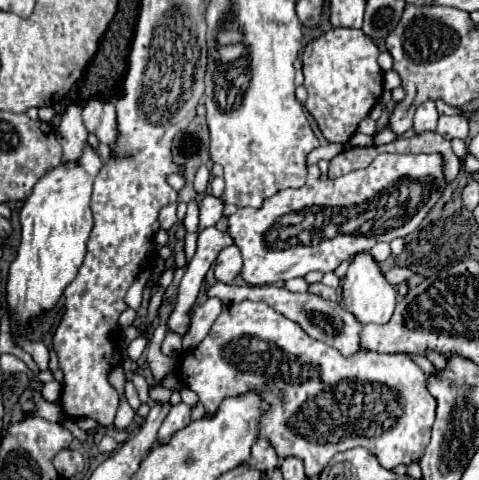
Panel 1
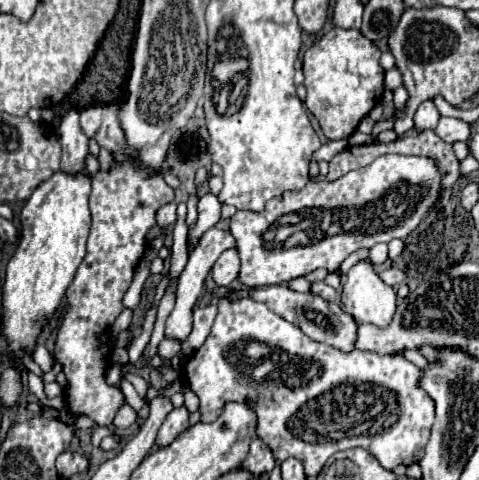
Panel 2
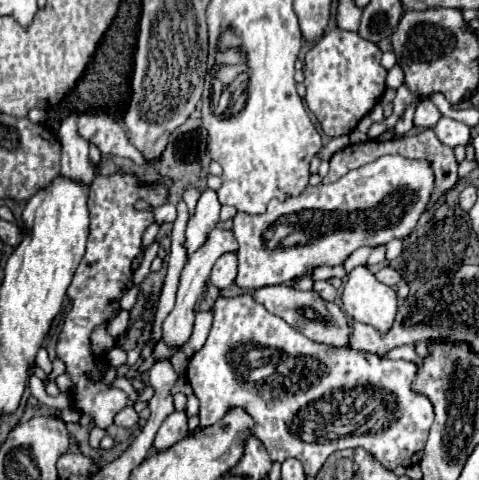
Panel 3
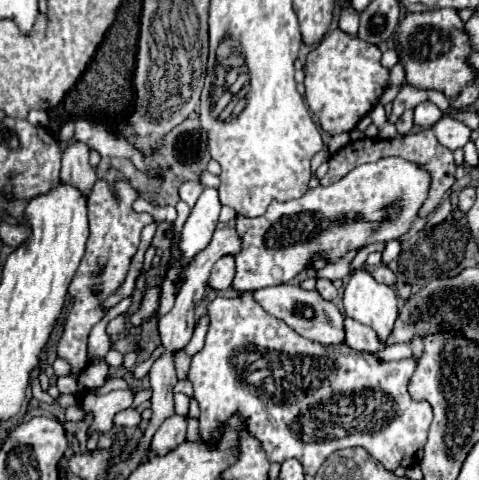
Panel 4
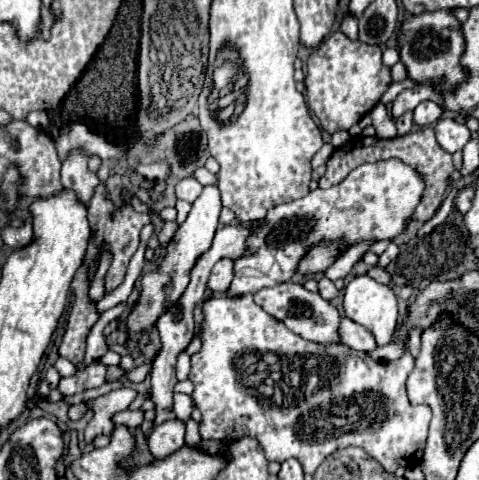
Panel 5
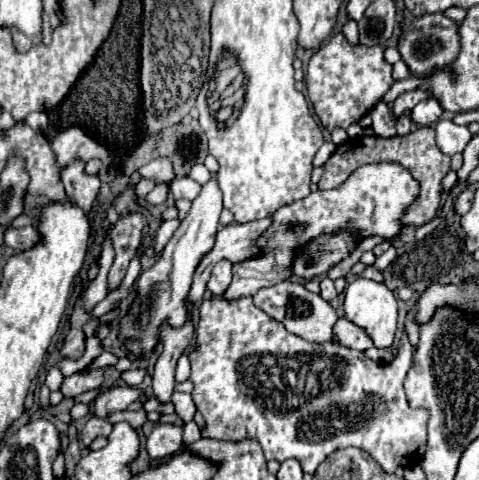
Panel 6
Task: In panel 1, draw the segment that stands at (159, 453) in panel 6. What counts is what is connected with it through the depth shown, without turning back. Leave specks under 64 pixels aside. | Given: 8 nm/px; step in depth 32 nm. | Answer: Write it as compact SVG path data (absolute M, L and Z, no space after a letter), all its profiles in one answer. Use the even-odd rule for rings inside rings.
M184 402L172 406L170 412L168 412L168 416L164 418L164 422L162 422L162 426L160 426L158 440L160 440L160 442L168 442L170 436L172 436L176 430L188 426L188 424L190 424L190 412L192 412L192 408L190 408L188 404L184 404Z

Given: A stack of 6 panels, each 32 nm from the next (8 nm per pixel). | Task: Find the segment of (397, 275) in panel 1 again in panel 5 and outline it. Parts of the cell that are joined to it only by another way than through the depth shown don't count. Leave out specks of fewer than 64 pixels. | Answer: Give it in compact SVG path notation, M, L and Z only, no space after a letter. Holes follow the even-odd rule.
M380 266L370 268L370 270L368 270L368 276L370 276L370 278L374 278L376 282L380 282L380 284L390 284L390 280L392 280L390 272L388 272L386 268L380 268Z

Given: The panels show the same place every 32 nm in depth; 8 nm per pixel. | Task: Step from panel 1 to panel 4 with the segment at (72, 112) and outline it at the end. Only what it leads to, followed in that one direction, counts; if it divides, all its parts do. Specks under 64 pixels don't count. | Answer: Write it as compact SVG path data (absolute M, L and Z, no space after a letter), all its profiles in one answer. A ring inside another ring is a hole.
M68 120L58 136L60 140L66 142L66 148L62 152L60 178L62 182L72 184L80 188L84 194L88 194L96 182L96 172L88 162L88 146L80 140L72 140L72 132L74 132L74 120Z

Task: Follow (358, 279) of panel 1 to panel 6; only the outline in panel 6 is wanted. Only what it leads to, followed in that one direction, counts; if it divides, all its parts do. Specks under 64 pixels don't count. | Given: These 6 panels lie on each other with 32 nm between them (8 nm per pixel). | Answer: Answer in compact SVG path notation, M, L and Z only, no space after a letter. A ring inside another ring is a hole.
M356 278L348 284L346 288L346 296L344 296L344 310L346 310L346 318L352 320L354 324L362 326L370 338L374 340L376 348L386 348L394 344L396 338L396 320L398 320L398 308L396 308L396 296L394 292L384 286L378 284L374 280L368 278Z

